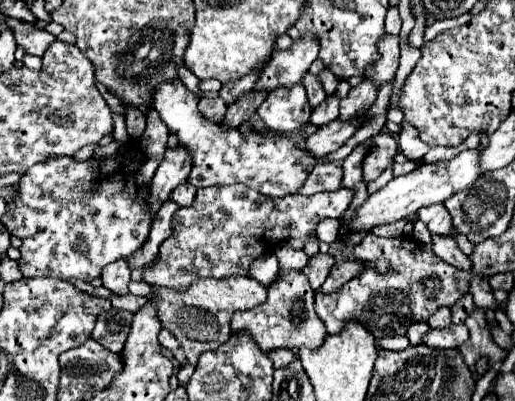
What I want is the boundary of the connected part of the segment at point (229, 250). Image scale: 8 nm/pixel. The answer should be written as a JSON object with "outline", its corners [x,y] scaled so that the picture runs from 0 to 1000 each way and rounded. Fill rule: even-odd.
{"outline":[[[412,461],[392,466],[369,516],[338,531],[338,581],[311,611],[311,651],[280,681],[291,711],[361,726],[377,701],[400,691],[485,686],[485,661],[513,626],[567,591],[598,601],[614,581],[614,561],[633,541],[660,546],[680,511],[680,471],[629,476],[614,486],[563,486],[528,496],[478,461]]]}

